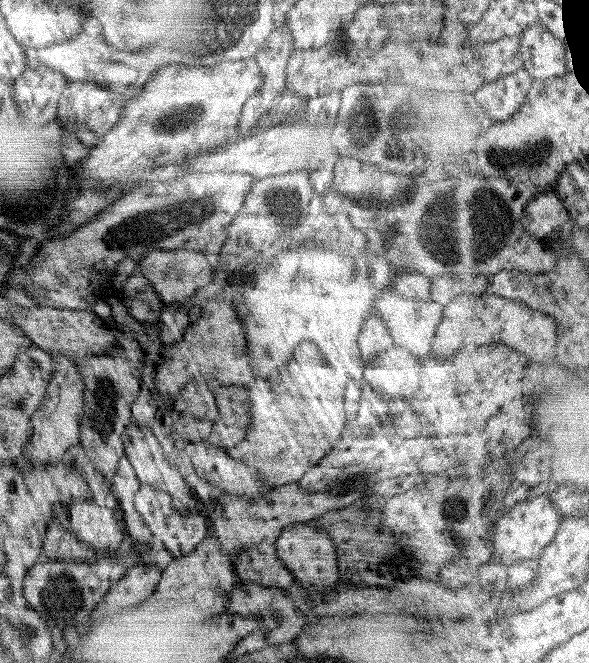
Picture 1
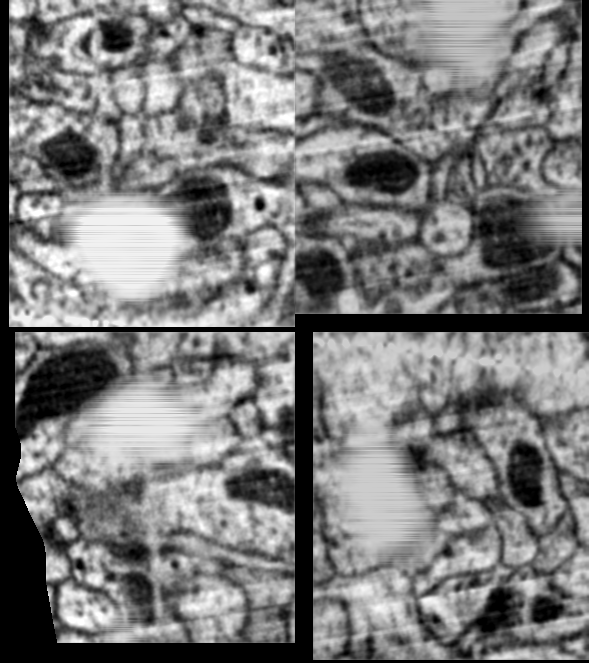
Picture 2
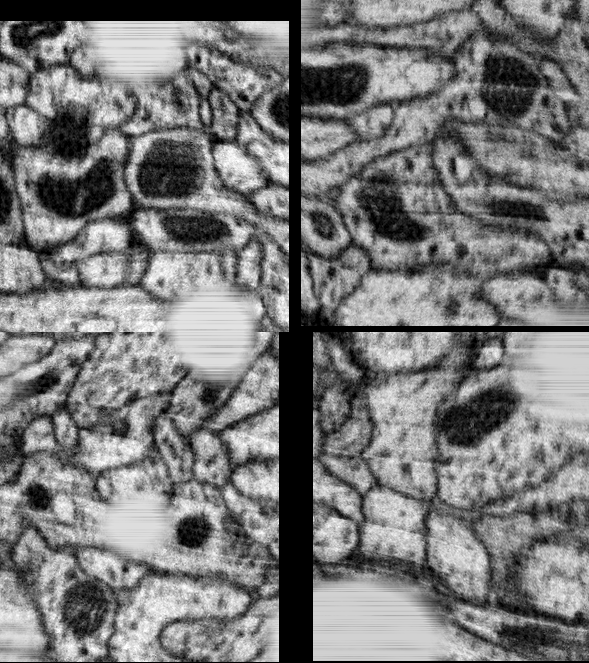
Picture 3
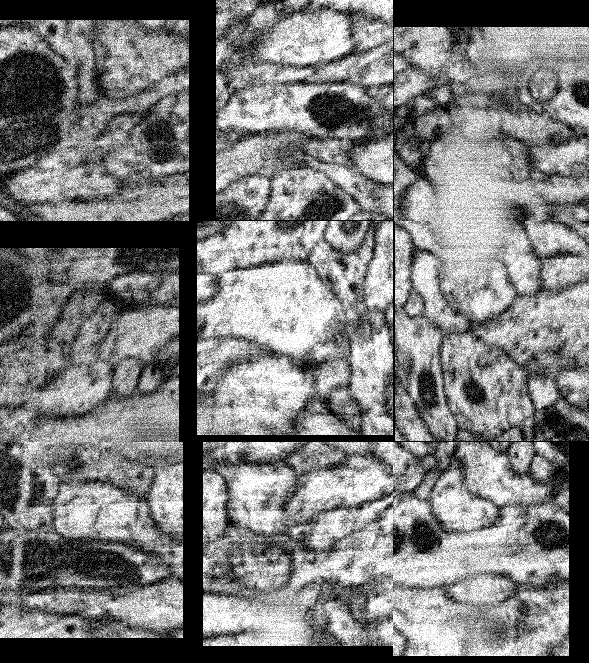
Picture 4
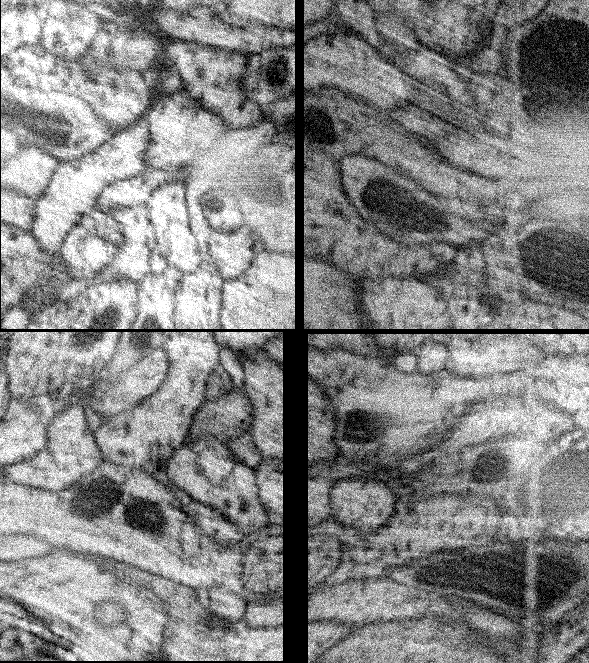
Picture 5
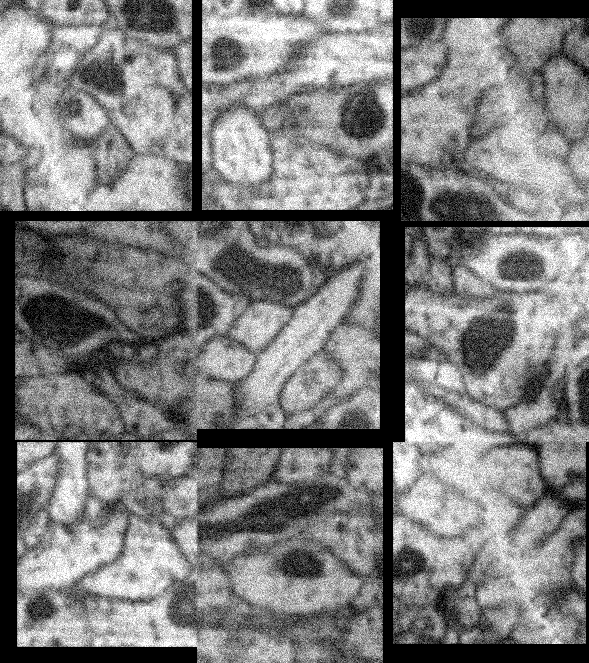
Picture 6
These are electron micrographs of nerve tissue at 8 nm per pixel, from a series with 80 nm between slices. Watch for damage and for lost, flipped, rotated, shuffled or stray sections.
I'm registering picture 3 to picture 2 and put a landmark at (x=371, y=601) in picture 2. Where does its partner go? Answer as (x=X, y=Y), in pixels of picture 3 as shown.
(x=401, y=524)

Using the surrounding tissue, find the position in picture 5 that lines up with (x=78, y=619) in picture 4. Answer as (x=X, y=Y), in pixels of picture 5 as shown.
(x=462, y=631)

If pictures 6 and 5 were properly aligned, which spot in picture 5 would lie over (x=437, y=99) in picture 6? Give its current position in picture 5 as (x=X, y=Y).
(x=152, y=411)

